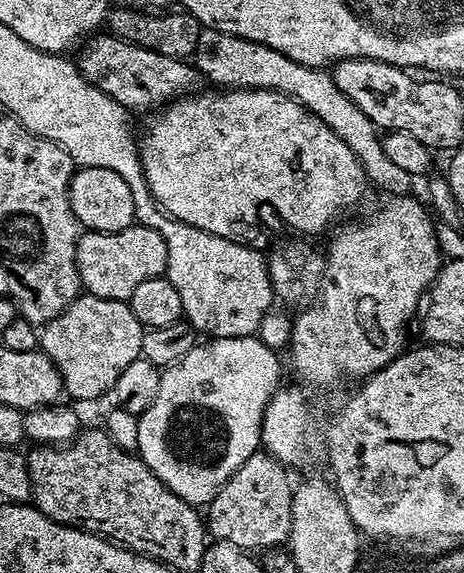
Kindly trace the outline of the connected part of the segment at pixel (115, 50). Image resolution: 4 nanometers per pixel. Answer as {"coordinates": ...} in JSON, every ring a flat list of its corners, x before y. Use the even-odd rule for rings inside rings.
{"coordinates":[[114,33,103,34,96,34,82,44,83,52,77,58,77,66,80,74,93,86,111,95,113,101,119,102,129,112,150,112,173,99,192,94,200,86,201,76,188,60,153,53,153,49,125,41]]}

